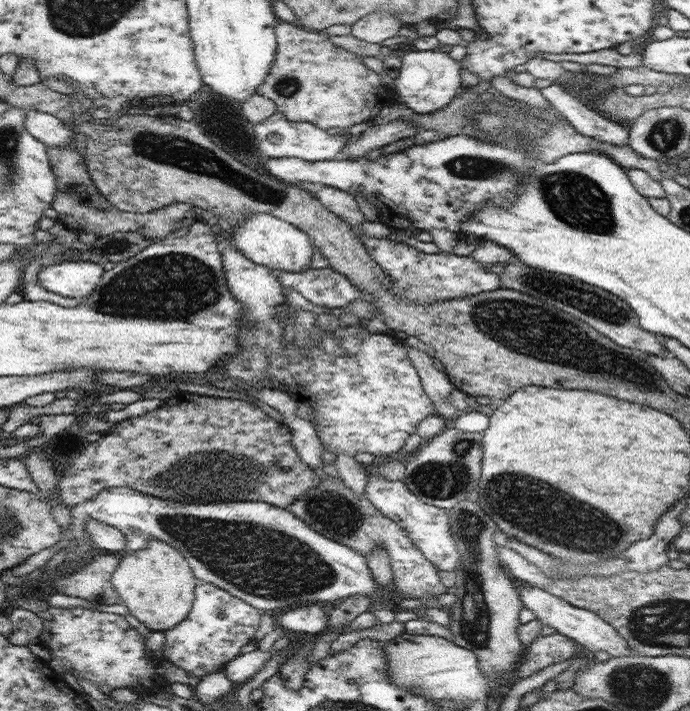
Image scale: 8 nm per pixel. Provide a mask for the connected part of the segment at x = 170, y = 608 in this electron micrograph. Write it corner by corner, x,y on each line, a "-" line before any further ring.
151,541
144,550
129,551
112,575
112,586
132,616
152,631
165,632
188,616
195,600
197,579
180,550

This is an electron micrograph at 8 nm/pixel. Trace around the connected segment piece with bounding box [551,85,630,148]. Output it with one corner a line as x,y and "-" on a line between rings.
557,85
551,95
556,102
558,114
572,124
576,131
602,142
628,147
630,140
628,126
610,121
606,116
589,110
589,106
586,106
578,97
574,97
562,85

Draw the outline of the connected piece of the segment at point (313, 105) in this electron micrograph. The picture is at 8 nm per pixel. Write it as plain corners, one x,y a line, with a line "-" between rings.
282,22
276,28
275,35
276,60
273,61
264,83
260,84
258,93
273,100
278,110
291,122
310,122
324,131
334,127
348,130
356,124
371,123
382,108
395,102
395,91
382,86
378,73
364,64
362,54
334,46
325,31
308,30
298,24

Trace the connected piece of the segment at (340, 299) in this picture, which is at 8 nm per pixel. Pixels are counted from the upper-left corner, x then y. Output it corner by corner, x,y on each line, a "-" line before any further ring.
326,267
308,268
304,272
291,273
275,269
282,287
296,289
303,297
316,306
329,309
343,308
357,298
367,298
367,294
356,288
343,274

